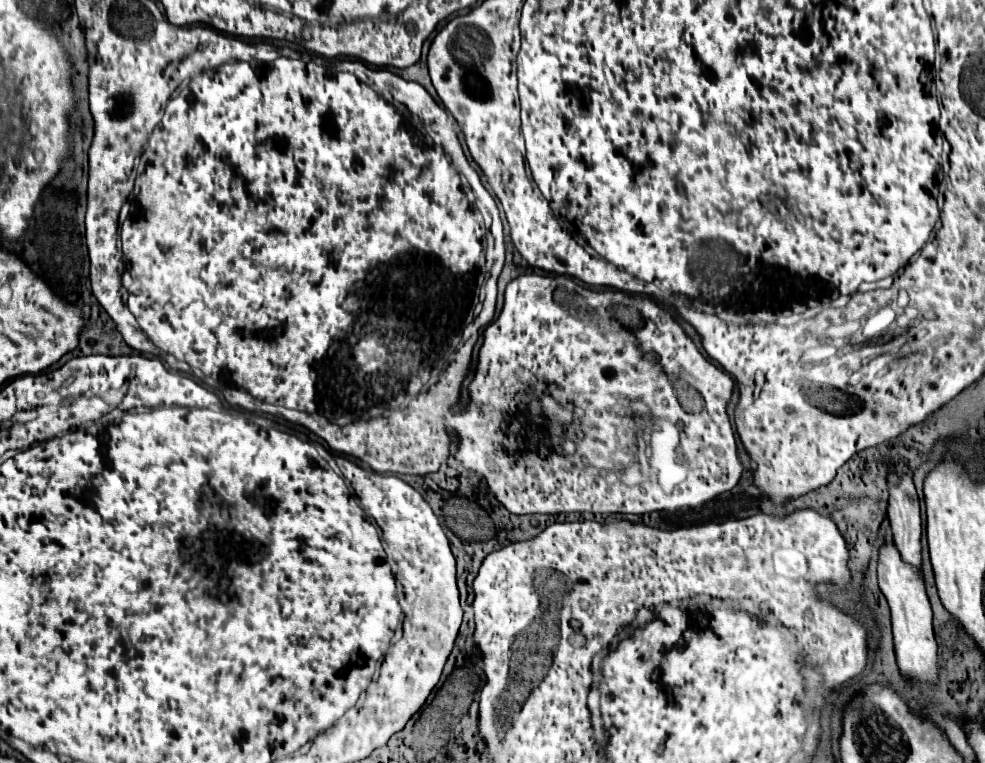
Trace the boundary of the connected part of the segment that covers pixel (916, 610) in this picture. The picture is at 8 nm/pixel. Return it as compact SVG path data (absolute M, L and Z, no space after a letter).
M894 542L880 546L878 554L878 586L892 610L892 630L896 644L896 658L906 678L936 684L938 678L938 644L932 630L932 608L924 588L924 576L912 564L906 564Z

